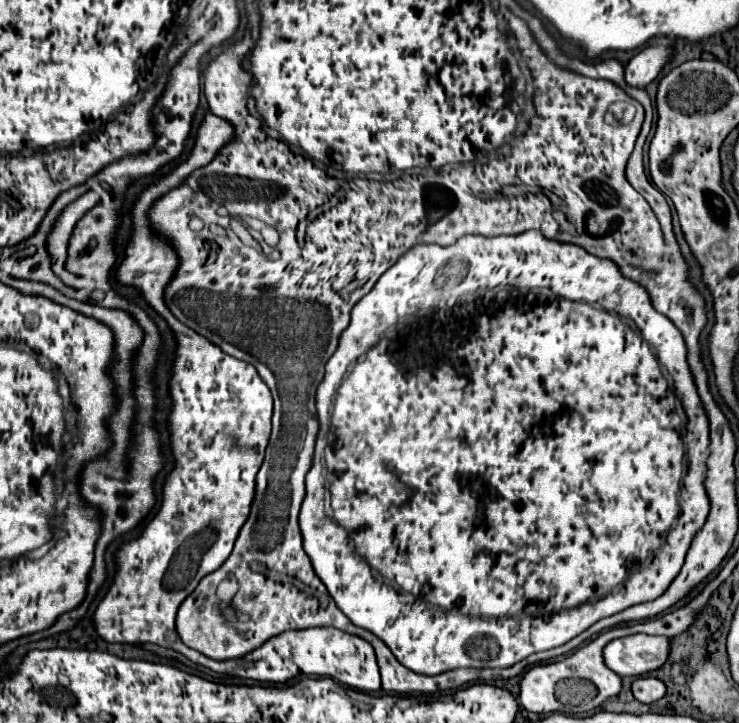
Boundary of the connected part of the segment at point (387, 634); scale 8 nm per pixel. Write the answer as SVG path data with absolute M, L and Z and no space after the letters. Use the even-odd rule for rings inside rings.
M526 230L518 236L496 238L466 234L452 246L420 244L402 254L398 262L380 276L374 288L352 308L352 320L342 332L338 348L328 360L326 374L318 384L316 410L320 428L312 468L306 474L306 498L300 508L304 550L312 560L316 576L324 582L330 596L352 624L376 634L392 654L416 674L434 676L454 668L508 668L530 654L566 644L590 628L590 624L606 616L662 596L680 574L686 552L710 514L710 498L704 488L710 428L706 410L702 408L702 400L698 400L698 390L694 388L690 364L686 364L686 344L682 334L674 324L670 324L670 320L666 320L666 316L654 310L646 288L626 280L612 260L590 256L576 244L546 240L546 236L534 230ZM346 364L350 364L350 368L354 364L350 374L346 374ZM662 366L672 374L676 392L670 388ZM676 394L688 414L688 436L684 436L684 442L684 426L676 408ZM684 446L688 452L688 472L682 478ZM324 472L330 482L332 520L324 512ZM338 526L346 528L350 534L352 548L348 548L348 534Z

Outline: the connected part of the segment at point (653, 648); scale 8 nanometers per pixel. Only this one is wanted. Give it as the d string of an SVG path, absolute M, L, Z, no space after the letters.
M634 634L616 638L604 648L604 662L618 676L642 676L660 668L670 654L670 638Z

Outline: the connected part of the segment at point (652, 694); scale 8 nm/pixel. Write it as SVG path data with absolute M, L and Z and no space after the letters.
M636 678L632 682L632 694L644 704L652 704L666 694L666 686L658 678Z

